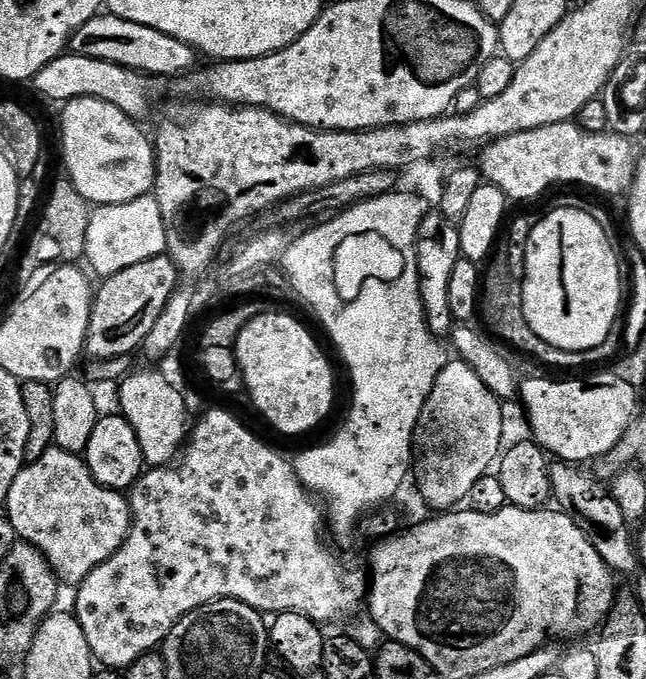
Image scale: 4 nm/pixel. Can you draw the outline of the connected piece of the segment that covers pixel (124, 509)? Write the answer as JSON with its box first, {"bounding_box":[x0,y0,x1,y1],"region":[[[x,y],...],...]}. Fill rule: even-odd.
{"bounding_box":[6,446,132,586],"region":[[[55,446],[21,468],[10,486],[6,515],[17,537],[43,554],[61,585],[79,586],[122,547],[132,528],[128,496],[97,482],[77,453]]]}

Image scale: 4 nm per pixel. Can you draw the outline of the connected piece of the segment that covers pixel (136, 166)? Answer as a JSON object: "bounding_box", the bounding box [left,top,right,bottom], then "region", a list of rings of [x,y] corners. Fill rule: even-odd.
{"bounding_box":[64,98,156,206],"region":[[[78,98],[77,100],[67,101],[66,107],[68,108],[64,112],[64,164],[68,167],[66,172],[67,179],[72,181],[72,184],[84,197],[89,200],[93,205],[99,206],[102,204],[125,204],[130,202],[134,198],[142,198],[149,195],[156,187],[156,149],[153,141],[143,132],[141,125],[137,121],[132,120],[126,114],[122,114],[122,110],[118,110],[114,106],[110,106],[110,102],[102,102],[101,100],[95,100],[94,98]]]}

